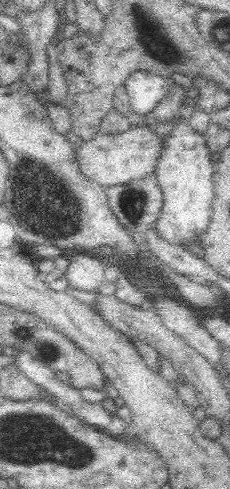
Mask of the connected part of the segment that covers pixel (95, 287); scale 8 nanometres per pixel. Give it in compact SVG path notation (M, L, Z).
M85 255L67 263L66 278L68 288L80 293L93 294L100 290L100 286L106 281L103 264L97 259Z

